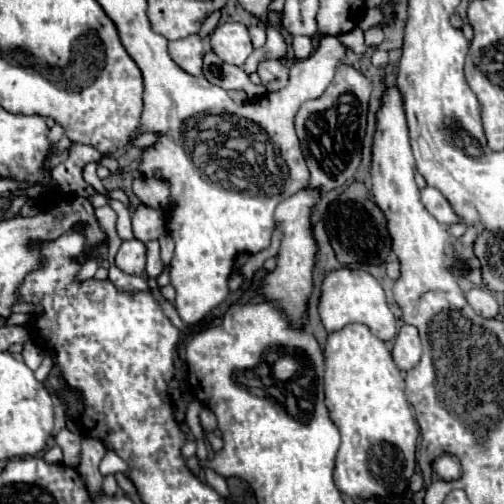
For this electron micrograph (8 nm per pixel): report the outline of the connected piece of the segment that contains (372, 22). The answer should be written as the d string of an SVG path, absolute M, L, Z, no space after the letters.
M367 8L363 20L359 22L359 28L361 30L369 30L371 26L377 26L377 24L383 24L383 22L385 22L385 18L383 18L379 8Z

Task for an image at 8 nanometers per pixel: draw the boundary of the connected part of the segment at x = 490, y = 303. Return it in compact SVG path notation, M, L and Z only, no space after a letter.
M473 288L467 292L467 302L471 304L471 308L483 316L483 318L495 318L499 312L499 304L497 300L491 296L489 290L485 288Z

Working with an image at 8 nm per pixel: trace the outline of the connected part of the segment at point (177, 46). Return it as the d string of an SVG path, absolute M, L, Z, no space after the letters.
M191 34L191 36L169 42L169 54L185 72L189 72L193 76L201 74L203 44L201 44L199 34Z

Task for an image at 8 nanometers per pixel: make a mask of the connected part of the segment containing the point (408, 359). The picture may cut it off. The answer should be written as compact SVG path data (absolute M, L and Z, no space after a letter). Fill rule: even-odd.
M409 324L401 326L401 330L395 338L395 346L393 346L393 360L405 372L419 364L419 360L421 360L421 340L419 340L415 326L409 326Z

